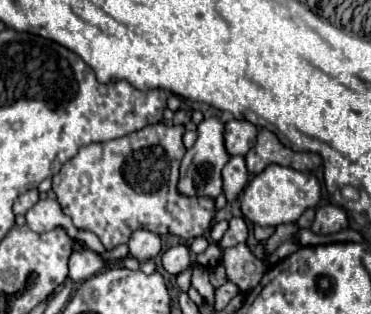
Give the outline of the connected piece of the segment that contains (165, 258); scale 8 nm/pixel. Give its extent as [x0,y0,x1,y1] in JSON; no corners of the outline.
[162,245,194,275]

